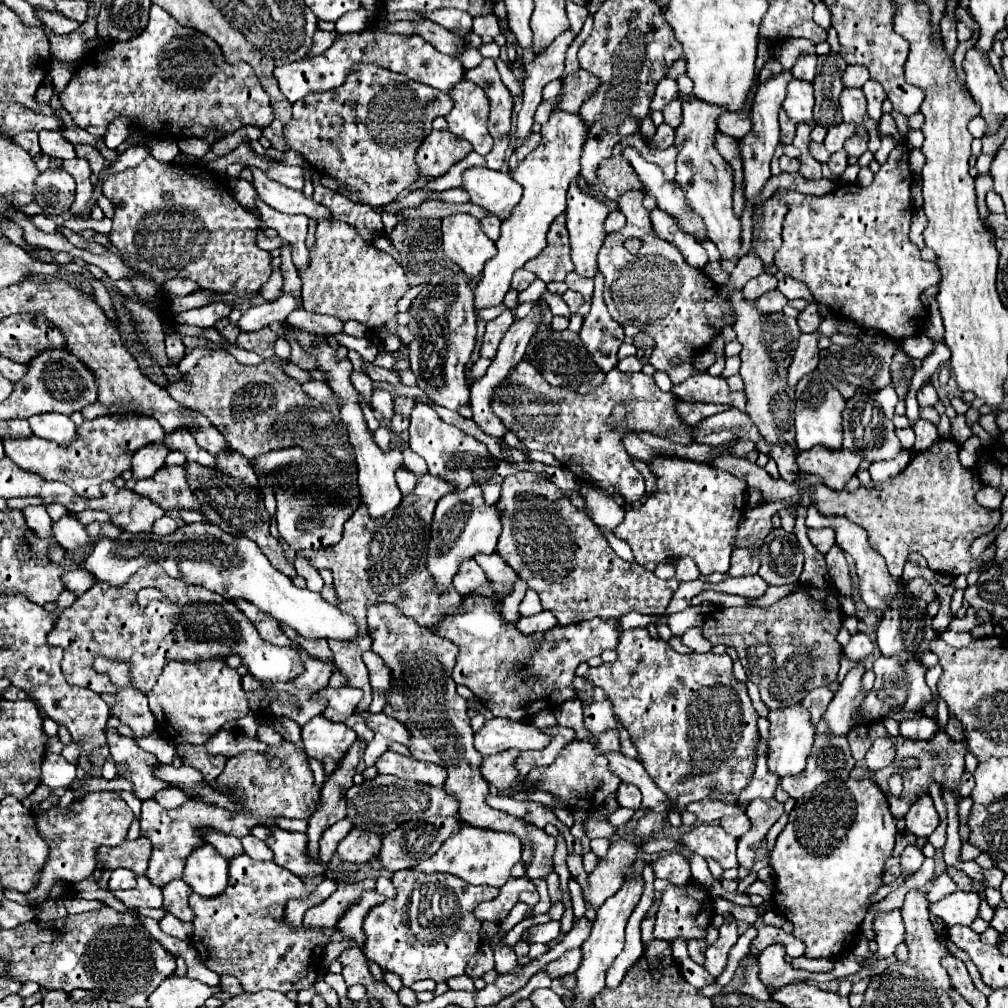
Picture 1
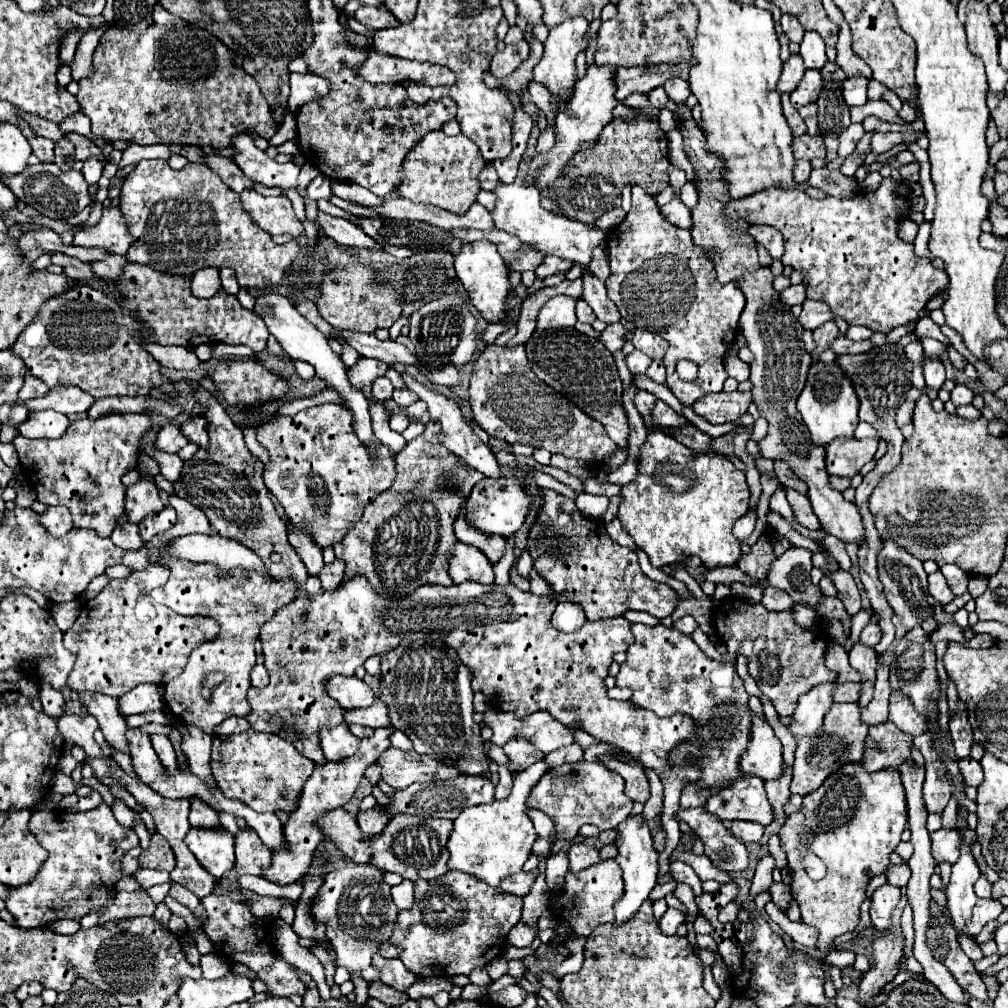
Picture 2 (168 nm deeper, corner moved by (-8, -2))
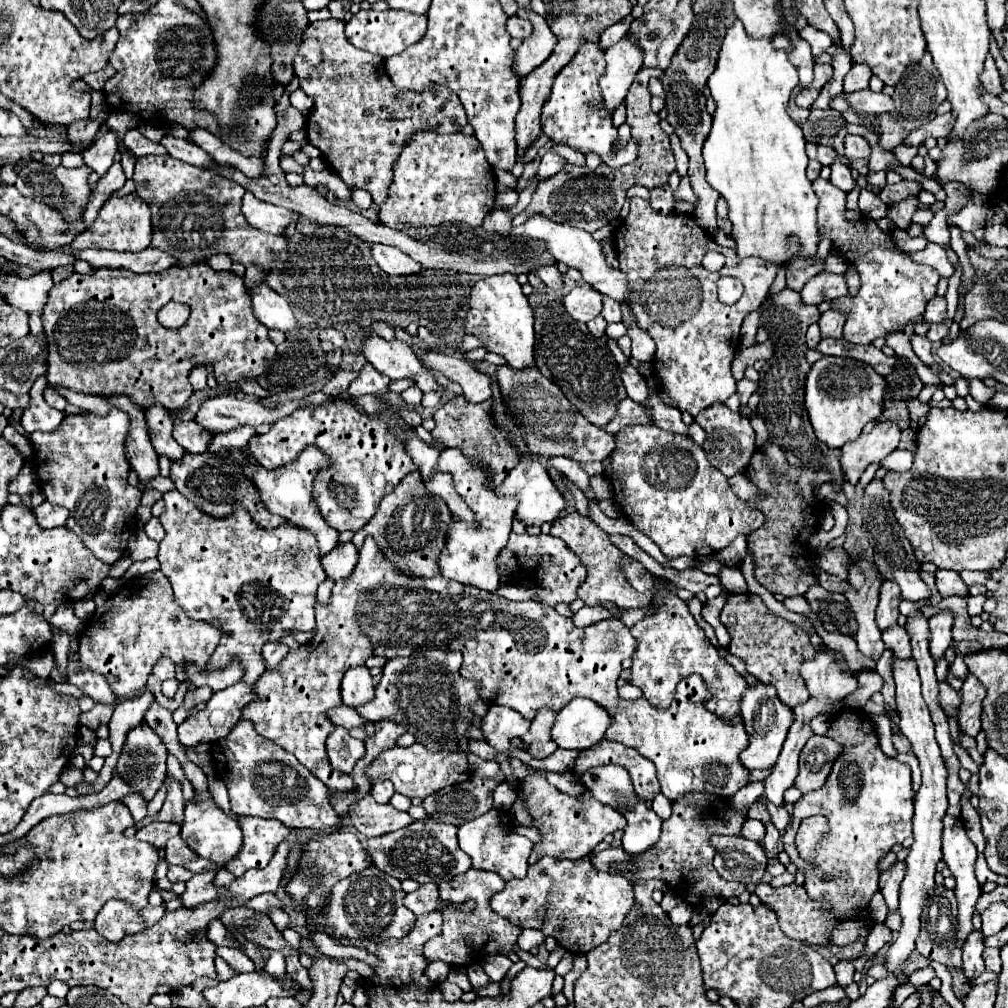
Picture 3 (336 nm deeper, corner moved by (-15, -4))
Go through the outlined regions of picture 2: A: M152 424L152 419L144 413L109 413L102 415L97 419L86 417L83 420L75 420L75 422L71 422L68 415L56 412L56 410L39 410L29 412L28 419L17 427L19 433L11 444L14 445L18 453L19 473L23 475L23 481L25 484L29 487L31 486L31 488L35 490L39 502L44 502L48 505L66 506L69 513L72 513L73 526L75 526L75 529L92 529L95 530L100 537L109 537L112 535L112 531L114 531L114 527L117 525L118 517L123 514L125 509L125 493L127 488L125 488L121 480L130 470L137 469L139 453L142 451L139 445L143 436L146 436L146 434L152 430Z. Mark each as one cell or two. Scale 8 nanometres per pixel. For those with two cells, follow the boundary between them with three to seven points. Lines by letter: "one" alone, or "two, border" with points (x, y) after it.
A: two, border (71, 422), (64, 433), (55, 438), (30, 438), (19, 433)

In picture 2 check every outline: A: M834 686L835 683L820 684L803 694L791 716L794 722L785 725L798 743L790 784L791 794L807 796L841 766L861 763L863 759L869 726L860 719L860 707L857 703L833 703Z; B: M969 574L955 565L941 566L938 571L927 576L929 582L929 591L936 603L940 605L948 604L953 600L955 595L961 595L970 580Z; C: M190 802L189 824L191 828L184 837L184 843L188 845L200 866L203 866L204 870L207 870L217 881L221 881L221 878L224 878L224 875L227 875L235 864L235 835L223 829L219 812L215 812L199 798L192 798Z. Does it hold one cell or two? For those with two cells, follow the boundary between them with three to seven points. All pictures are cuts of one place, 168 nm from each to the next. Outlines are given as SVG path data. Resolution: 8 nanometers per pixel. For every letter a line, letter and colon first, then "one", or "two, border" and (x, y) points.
A: two, border (833, 703), (823, 716), (820, 730), (811, 736), (804, 737), (798, 743)
B: two, border (940, 569), (939, 571), (954, 595)
C: two, border (191, 827), (207, 828), (222, 829)

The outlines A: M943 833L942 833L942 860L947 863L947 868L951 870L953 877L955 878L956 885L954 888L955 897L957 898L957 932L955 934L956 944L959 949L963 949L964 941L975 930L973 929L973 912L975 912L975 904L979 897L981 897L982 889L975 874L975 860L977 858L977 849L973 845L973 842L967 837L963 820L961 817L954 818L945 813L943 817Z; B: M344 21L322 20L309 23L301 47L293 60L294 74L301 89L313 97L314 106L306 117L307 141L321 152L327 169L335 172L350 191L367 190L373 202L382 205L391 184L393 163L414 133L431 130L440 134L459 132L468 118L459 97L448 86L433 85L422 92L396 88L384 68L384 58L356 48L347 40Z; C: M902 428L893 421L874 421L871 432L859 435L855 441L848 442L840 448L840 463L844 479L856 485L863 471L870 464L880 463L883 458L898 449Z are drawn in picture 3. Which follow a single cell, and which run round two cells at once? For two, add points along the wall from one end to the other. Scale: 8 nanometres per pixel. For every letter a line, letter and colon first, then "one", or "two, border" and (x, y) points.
A: one
B: one
C: one

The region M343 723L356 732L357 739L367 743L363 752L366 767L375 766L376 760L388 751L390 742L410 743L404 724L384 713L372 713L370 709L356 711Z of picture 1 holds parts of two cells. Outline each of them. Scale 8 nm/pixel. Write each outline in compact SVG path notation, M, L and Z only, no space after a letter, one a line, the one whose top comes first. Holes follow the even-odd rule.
M370 709L356 711L359 719L374 731L373 740L366 744L363 758L366 767L375 766L376 760L388 751L390 742L408 745L410 736L404 724L384 713L372 713Z
M356 712L343 723L356 732L360 741L370 743L373 740L374 731L365 724L364 720L359 719Z

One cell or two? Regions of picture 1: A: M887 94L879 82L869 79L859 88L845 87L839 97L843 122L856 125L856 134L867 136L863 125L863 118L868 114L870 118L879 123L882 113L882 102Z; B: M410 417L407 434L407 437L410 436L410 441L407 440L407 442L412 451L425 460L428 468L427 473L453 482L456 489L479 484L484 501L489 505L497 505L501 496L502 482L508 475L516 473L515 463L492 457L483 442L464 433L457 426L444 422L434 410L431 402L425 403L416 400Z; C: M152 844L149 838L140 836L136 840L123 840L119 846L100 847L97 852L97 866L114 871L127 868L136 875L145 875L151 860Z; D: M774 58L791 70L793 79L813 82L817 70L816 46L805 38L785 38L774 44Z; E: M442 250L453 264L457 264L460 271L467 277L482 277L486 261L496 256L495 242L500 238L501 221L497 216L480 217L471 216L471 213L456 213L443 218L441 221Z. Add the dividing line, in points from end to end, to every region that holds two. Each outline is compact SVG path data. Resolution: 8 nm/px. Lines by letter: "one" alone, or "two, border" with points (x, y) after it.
A: two, border (861, 86), (866, 99), (867, 113)
B: one
C: one
D: two, border (814, 53), (803, 52), (795, 60), (791, 69)
E: two, border (479, 219), (479, 227), (494, 243)

